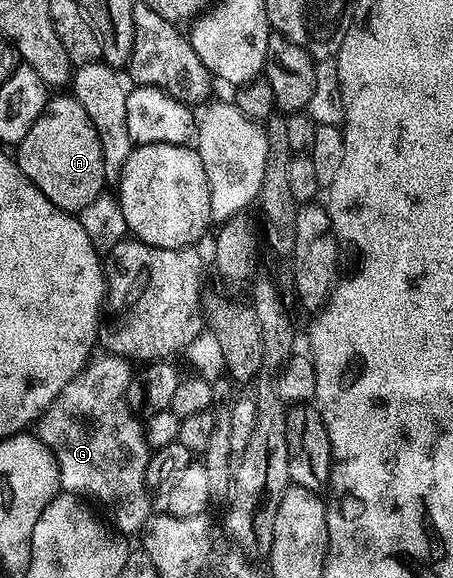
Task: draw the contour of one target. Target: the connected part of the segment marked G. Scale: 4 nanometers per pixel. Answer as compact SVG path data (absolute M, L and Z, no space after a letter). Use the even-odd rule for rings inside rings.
M93 356L84 370L74 379L70 379L66 387L62 387L54 403L50 403L39 421L35 422L34 433L42 443L46 443L46 447L50 447L58 463L61 490L73 495L83 495L85 498L93 497L88 498L93 502L101 501L112 512L111 524L119 532L125 535L139 534L148 518L153 516L154 508L152 509L152 501L148 498L149 487L144 482L150 456L148 440L144 437L141 418L132 413L127 405L127 387L132 381L134 369L129 358L103 356Z

